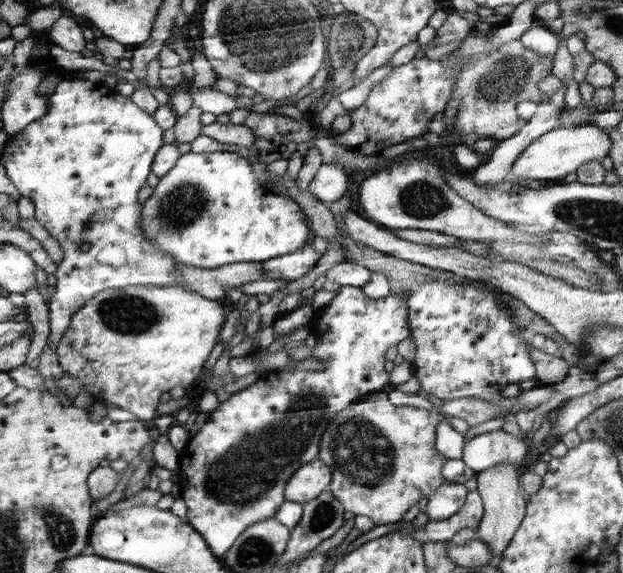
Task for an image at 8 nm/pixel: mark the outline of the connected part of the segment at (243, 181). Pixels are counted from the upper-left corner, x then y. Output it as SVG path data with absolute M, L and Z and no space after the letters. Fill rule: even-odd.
M189 151L182 154L165 176L159 180L159 184L153 188L153 194L142 202L141 227L142 233L147 240L154 242L156 248L168 252L177 262L187 266L194 266L202 269L214 269L225 264L233 264L240 262L258 262L269 261L272 258L282 257L283 255L297 252L302 246L307 244L307 232L309 226L301 220L301 212L299 212L299 203L289 197L283 197L272 192L269 187L260 184L255 177L255 172L249 160L241 157L237 152L215 151L209 153L195 153Z

